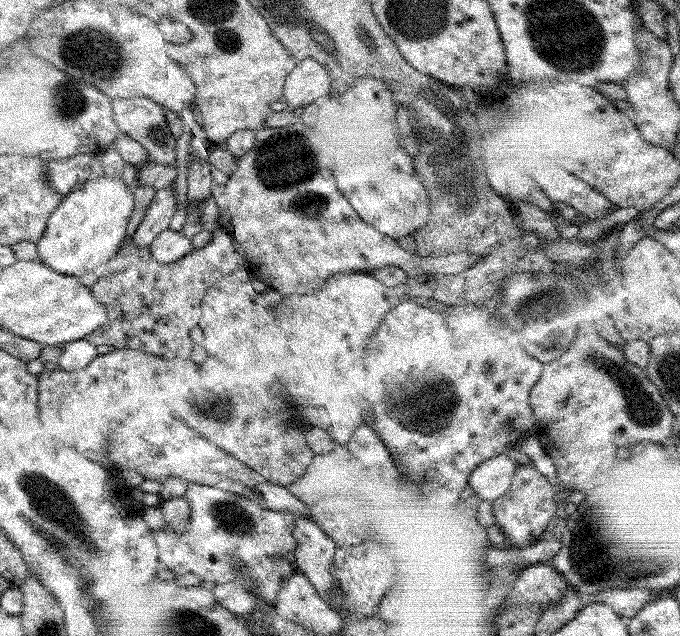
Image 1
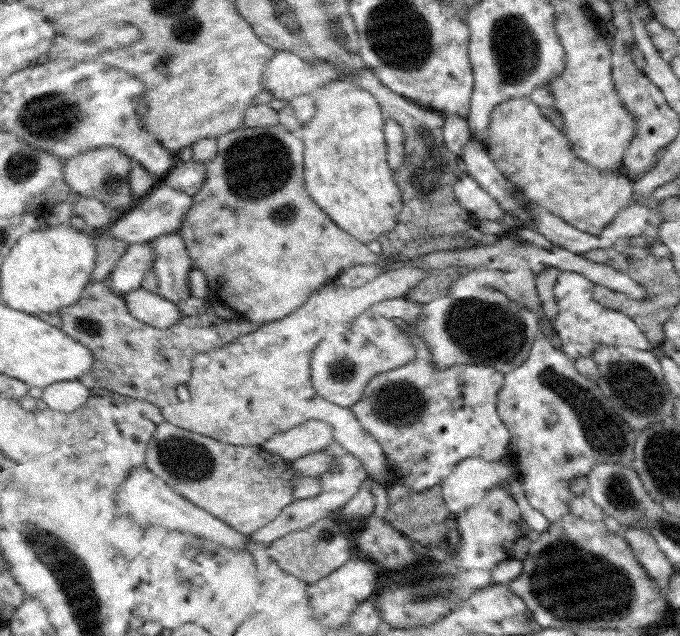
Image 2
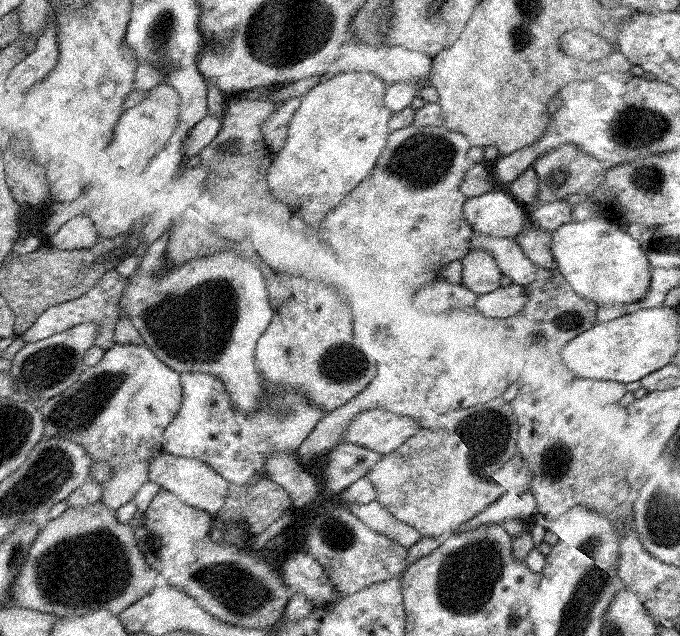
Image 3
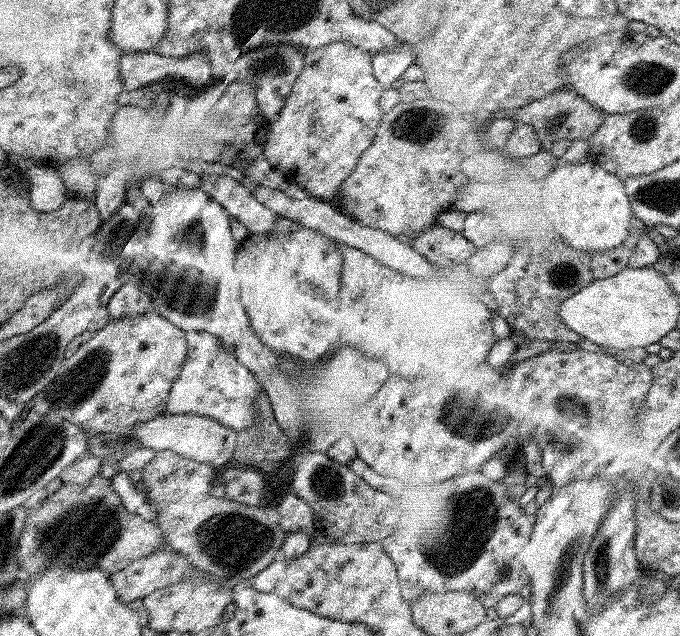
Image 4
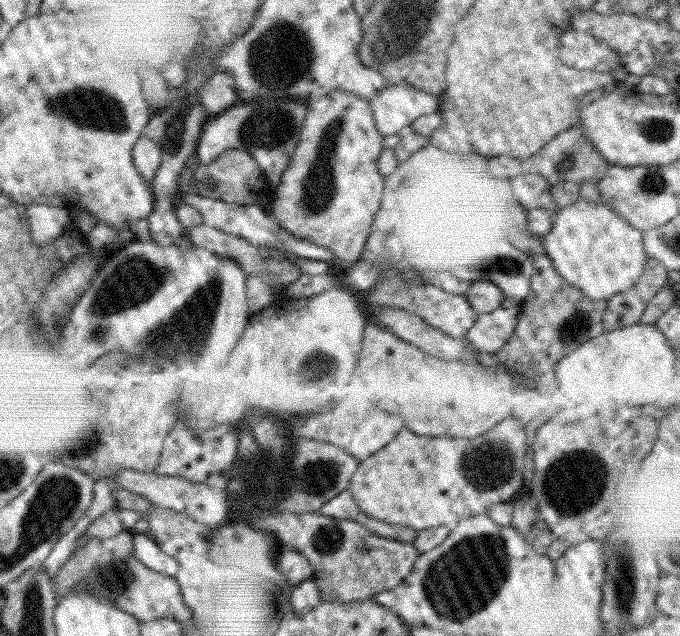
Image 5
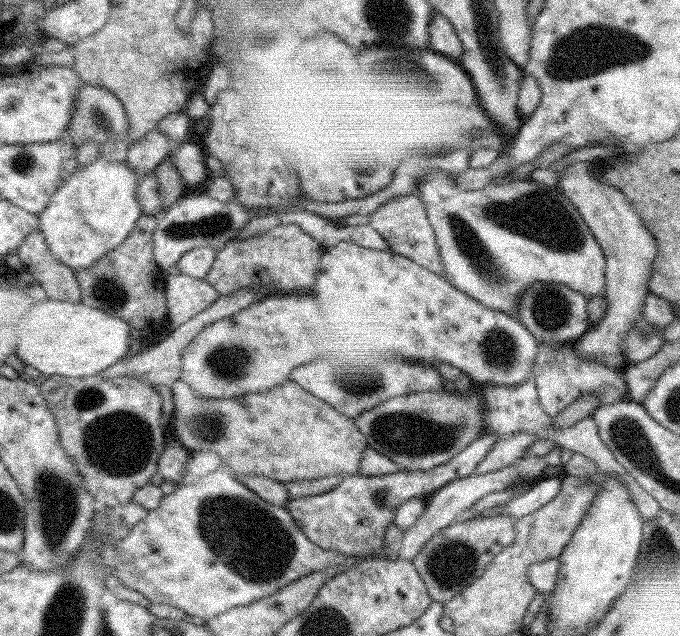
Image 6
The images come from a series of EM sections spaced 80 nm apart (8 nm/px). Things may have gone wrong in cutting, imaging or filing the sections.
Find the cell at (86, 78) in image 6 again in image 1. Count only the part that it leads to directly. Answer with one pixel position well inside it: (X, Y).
(241, 72)

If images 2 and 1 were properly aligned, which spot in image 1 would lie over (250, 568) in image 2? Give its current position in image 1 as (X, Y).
(285, 522)

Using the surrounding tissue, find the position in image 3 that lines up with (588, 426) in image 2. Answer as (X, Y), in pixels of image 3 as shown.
(86, 411)

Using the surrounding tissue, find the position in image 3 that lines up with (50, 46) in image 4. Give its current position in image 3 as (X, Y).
(82, 32)

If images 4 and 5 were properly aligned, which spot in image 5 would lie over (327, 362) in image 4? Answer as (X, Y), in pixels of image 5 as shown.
(329, 418)

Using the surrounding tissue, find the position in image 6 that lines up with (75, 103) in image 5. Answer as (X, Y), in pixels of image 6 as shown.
(603, 46)

